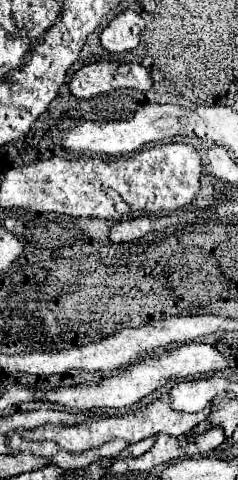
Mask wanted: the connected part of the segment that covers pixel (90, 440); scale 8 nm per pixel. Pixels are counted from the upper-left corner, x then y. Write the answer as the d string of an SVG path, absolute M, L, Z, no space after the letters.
M164 395L162 399L156 399L152 403L148 403L142 411L138 413L130 413L130 415L122 415L122 417L96 417L96 419L88 419L88 423L78 423L78 425L72 425L72 427L52 427L52 425L44 425L44 427L38 427L34 431L18 431L24 439L28 441L56 441L58 445L62 445L64 451L88 451L88 449L94 449L94 447L100 447L102 443L110 441L110 439L126 439L130 443L138 443L150 435L184 435L188 431L192 431L198 423L202 423L208 415L210 415L210 409L212 407L204 407L204 411L198 411L198 413L180 413L180 411L174 411L170 409L170 397Z

